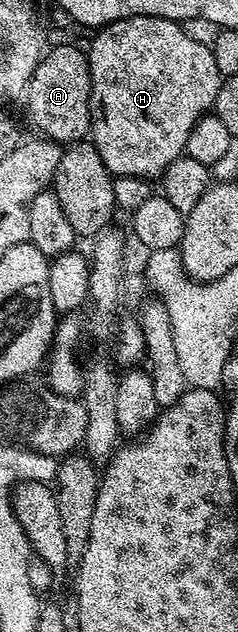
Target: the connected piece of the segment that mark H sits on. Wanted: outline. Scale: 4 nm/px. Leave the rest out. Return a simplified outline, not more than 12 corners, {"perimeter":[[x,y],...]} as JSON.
{"perimeter":[[134,16],[87,47],[90,140],[159,179],[209,113],[214,52]]}

